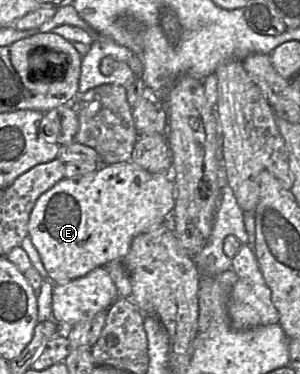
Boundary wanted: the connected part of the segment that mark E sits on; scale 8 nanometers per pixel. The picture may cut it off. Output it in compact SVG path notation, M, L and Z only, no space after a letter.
M131 160L100 165L94 172L64 178L43 193L36 201L29 217L28 237L37 249L49 278L54 284L65 284L87 275L107 263L123 259L132 240L165 223L175 206L173 169L169 175L150 173Z

